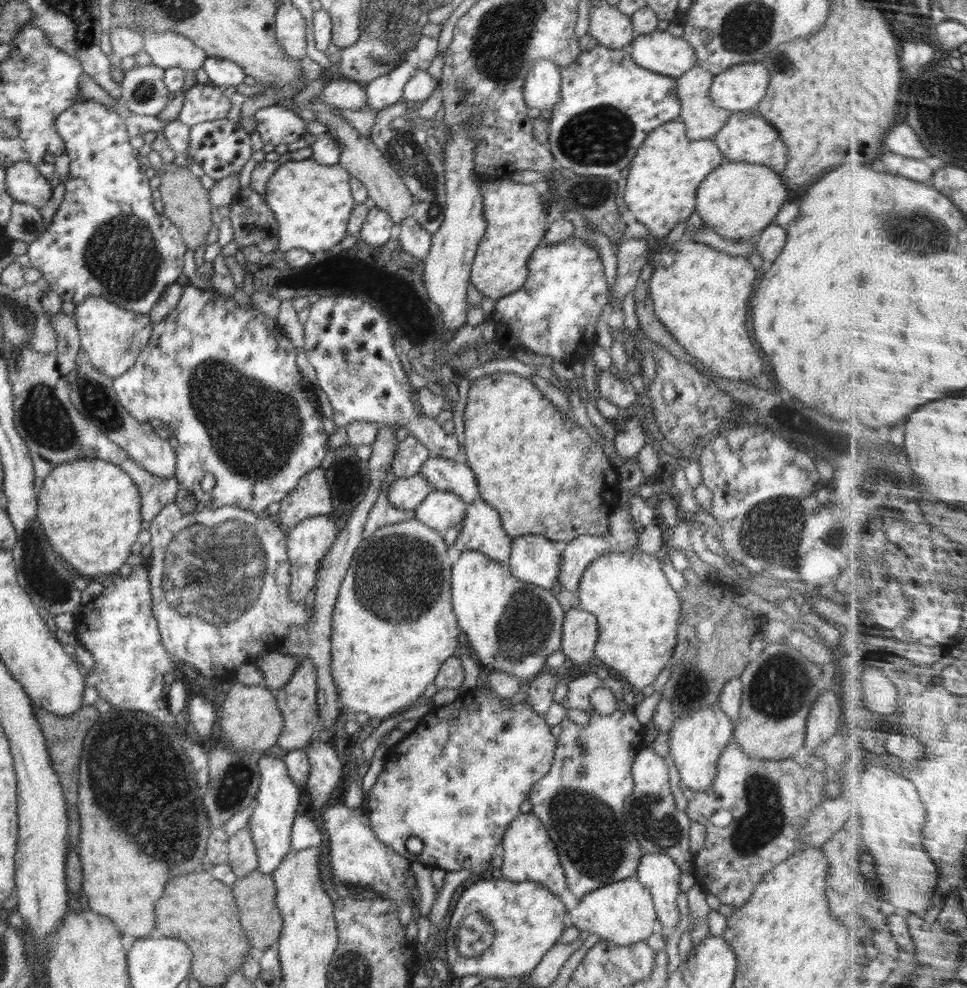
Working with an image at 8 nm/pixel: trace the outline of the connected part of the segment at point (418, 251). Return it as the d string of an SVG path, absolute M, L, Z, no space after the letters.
M410 215L397 227L401 247L413 257L424 260L430 250L432 233L425 231Z

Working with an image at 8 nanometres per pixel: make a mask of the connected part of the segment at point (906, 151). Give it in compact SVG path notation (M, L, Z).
M908 124L896 126L896 130L888 133L885 140L885 152L908 156L908 158L930 158L933 154L925 147L916 130Z

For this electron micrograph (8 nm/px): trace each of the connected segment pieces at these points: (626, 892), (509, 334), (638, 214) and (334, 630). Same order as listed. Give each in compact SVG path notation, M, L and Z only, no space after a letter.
M628 877L586 893L575 908L568 911L568 924L598 934L618 946L646 940L659 927L656 909L649 890L636 878Z
M572 236L563 240L562 242L551 242L547 244L546 242L541 242L530 255L527 262L528 276L526 282L523 284L522 288L515 290L513 293L507 294L502 298L499 298L495 302L494 310L491 312L490 318L492 319L492 324L495 326L495 342L503 346L504 349L510 351L513 348L526 348L526 350L531 350L540 356L551 356L554 360L559 362L570 362L570 360L582 360L588 350L592 349L596 344L596 322L600 318L603 318L603 311L608 309L608 294L609 294L609 284L606 280L605 270L601 261L600 253L598 254L595 249L584 243L584 241Z
M681 120L665 122L657 126L646 136L630 161L630 174L624 192L624 202L631 219L644 224L650 237L664 238L678 222L687 221L695 210L697 188L710 172L714 172L722 161L726 160L712 139L690 140L686 134L686 125Z
M411 519L378 528L354 551L331 616L331 673L344 717L366 712L370 717L386 718L401 708L412 707L426 686L434 682L442 664L454 657L460 630L451 603L453 564L442 535Z

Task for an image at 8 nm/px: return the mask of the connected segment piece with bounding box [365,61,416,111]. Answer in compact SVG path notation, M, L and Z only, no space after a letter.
M406 61L388 75L383 75L372 80L365 86L365 93L368 96L368 105L376 111L394 105L403 96L404 87L411 80L416 67Z

